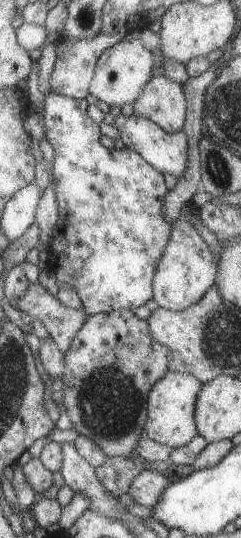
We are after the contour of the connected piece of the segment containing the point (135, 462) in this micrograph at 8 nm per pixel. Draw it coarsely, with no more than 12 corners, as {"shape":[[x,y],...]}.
{"shape":[[109,457],[96,469],[116,497],[128,494],[147,464],[143,458]]}

